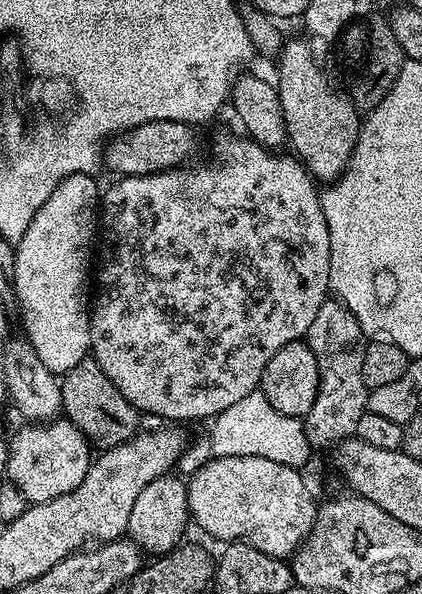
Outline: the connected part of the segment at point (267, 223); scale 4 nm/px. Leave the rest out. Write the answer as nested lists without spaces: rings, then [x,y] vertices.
[[[247,136],[239,137],[218,139],[216,162],[209,166],[196,166],[193,170],[173,168],[159,174],[125,174],[117,177],[116,183],[102,194],[102,209],[98,214],[98,269],[94,274],[94,297],[88,315],[90,354],[137,412],[169,418],[172,424],[192,422],[195,418],[212,420],[257,390],[262,372],[266,364],[270,364],[270,356],[274,356],[278,348],[299,342],[307,335],[314,316],[318,316],[318,308],[322,308],[330,294],[330,232],[326,228],[317,183],[295,157],[283,158],[280,152],[260,146]]]

